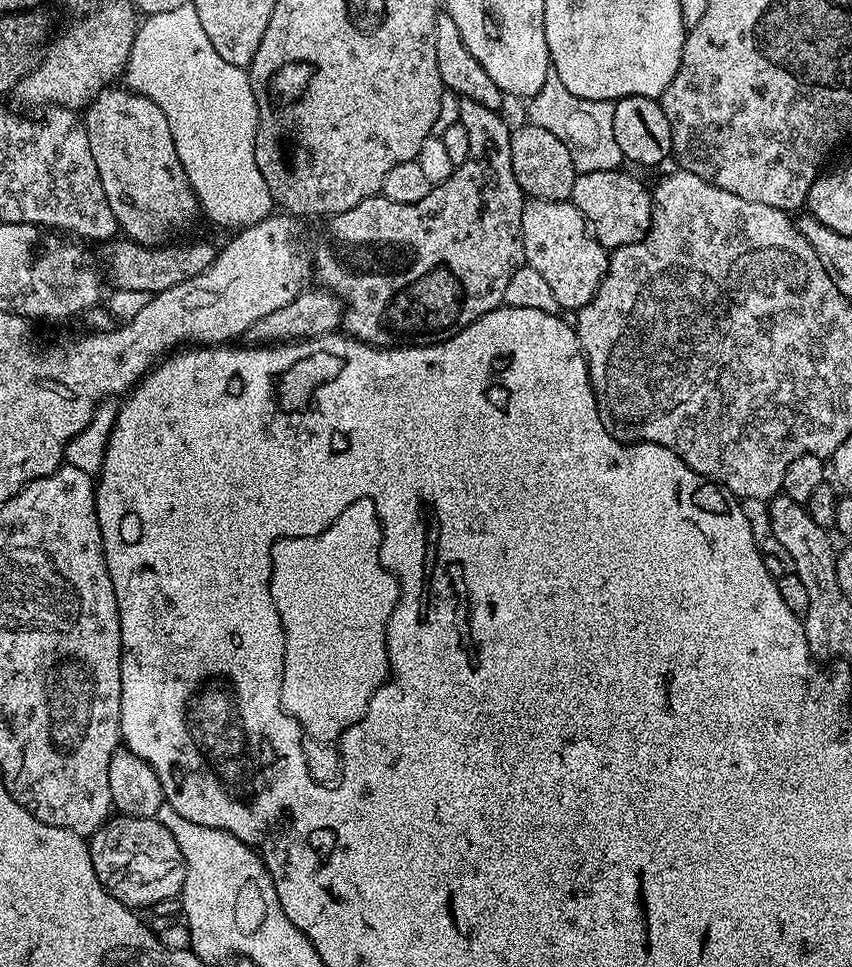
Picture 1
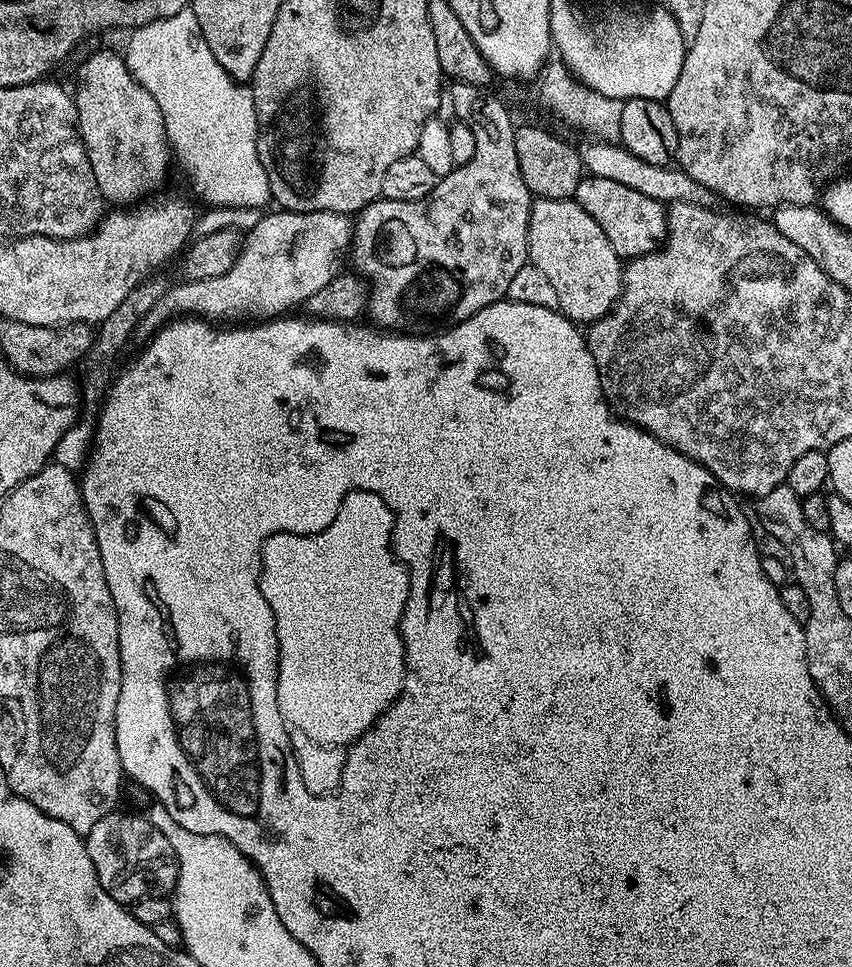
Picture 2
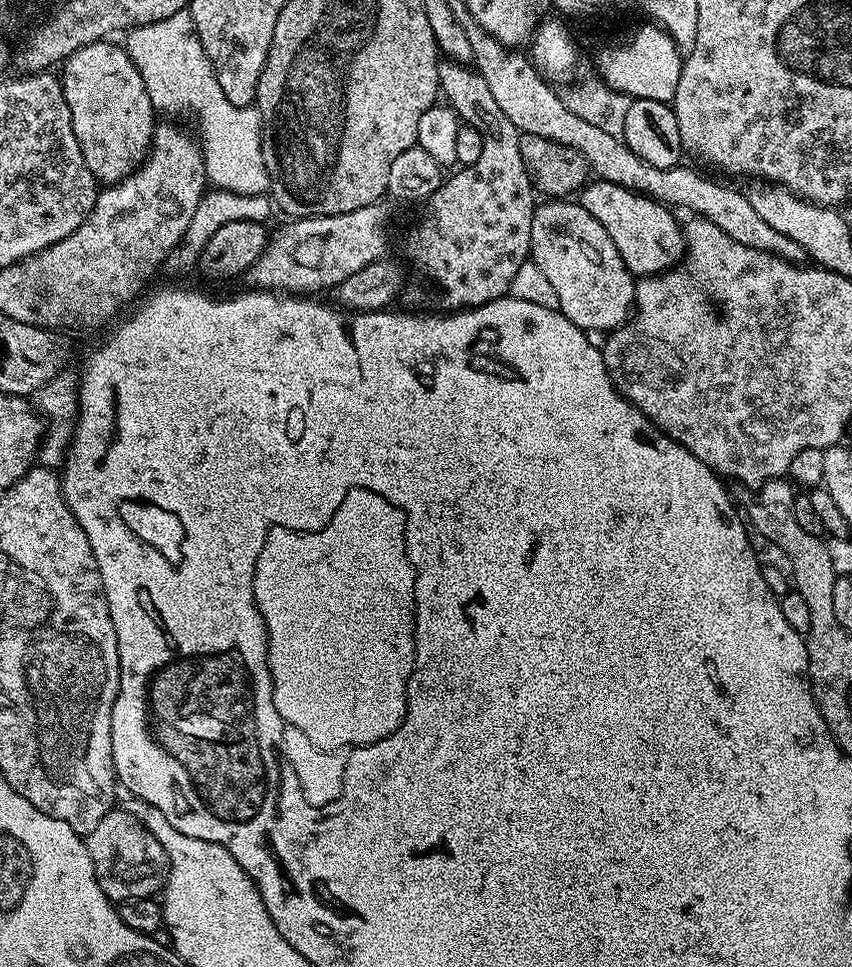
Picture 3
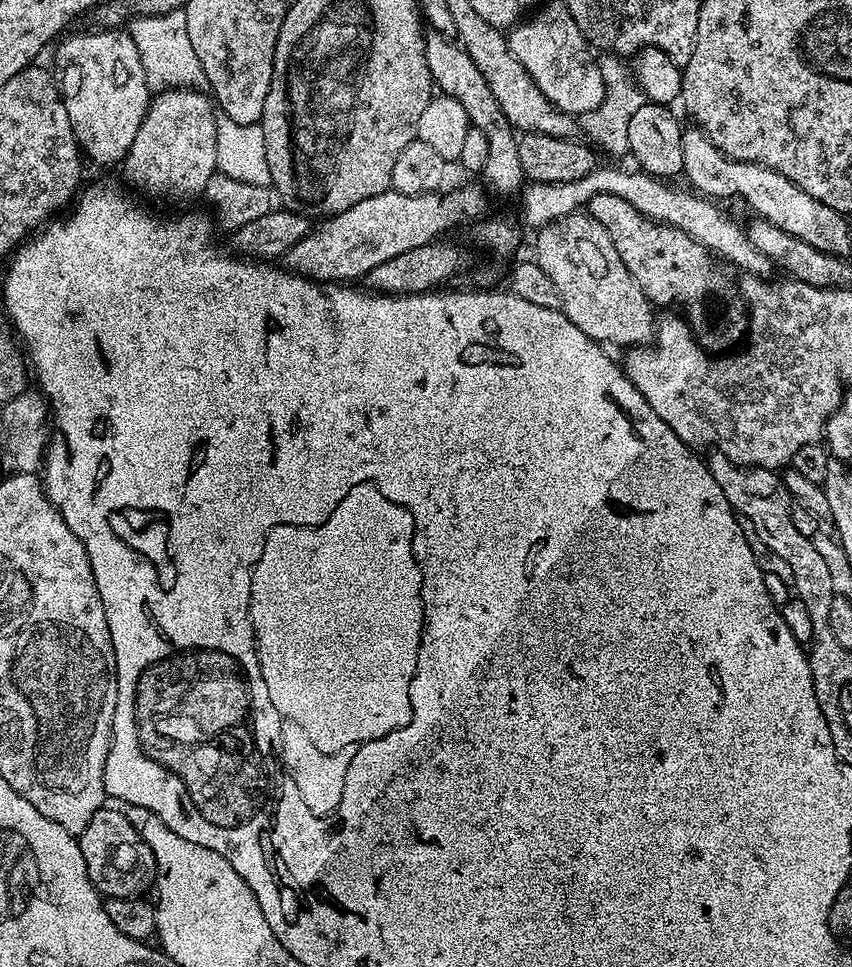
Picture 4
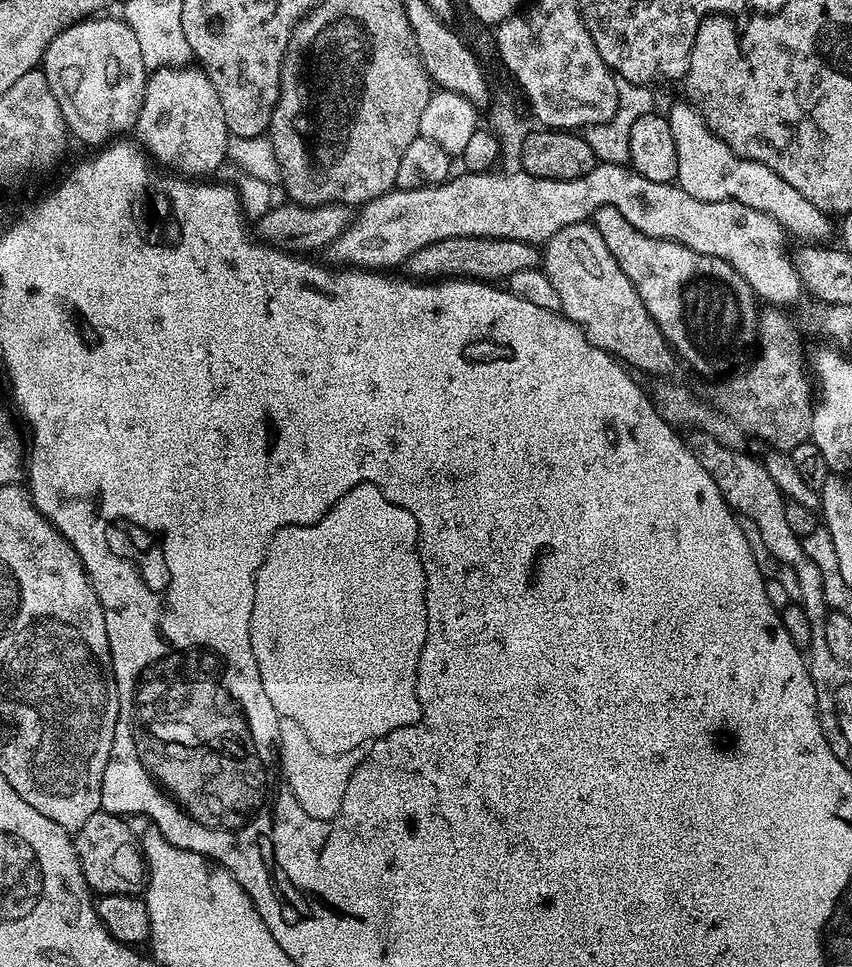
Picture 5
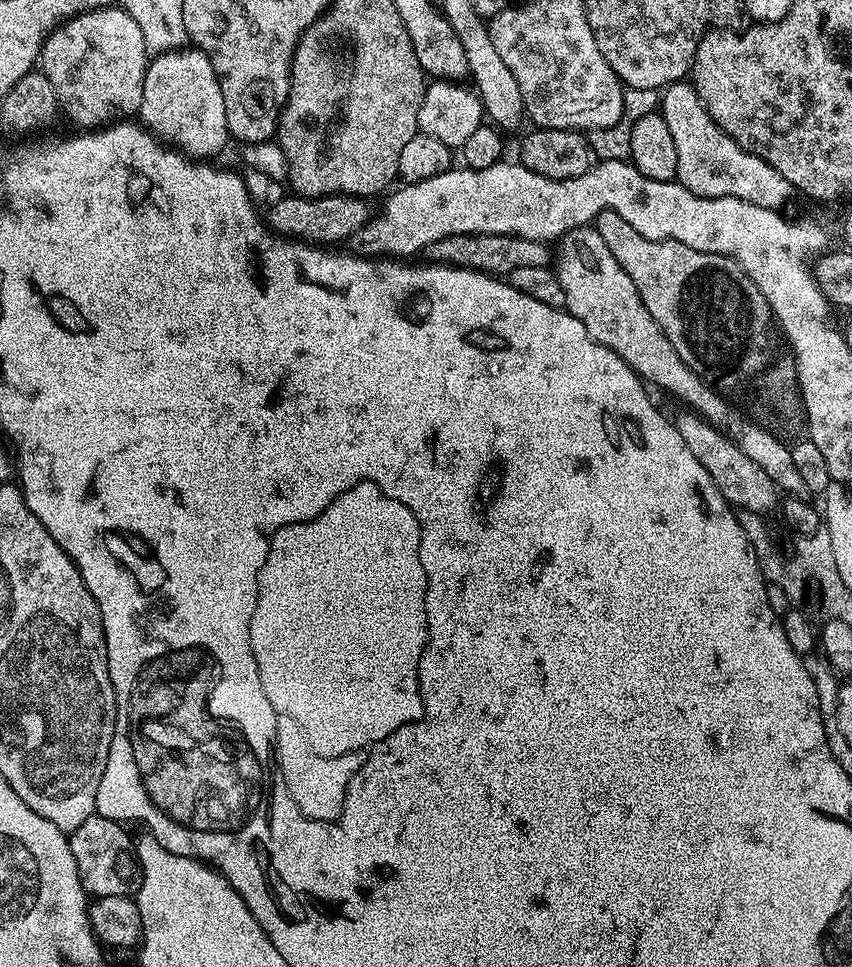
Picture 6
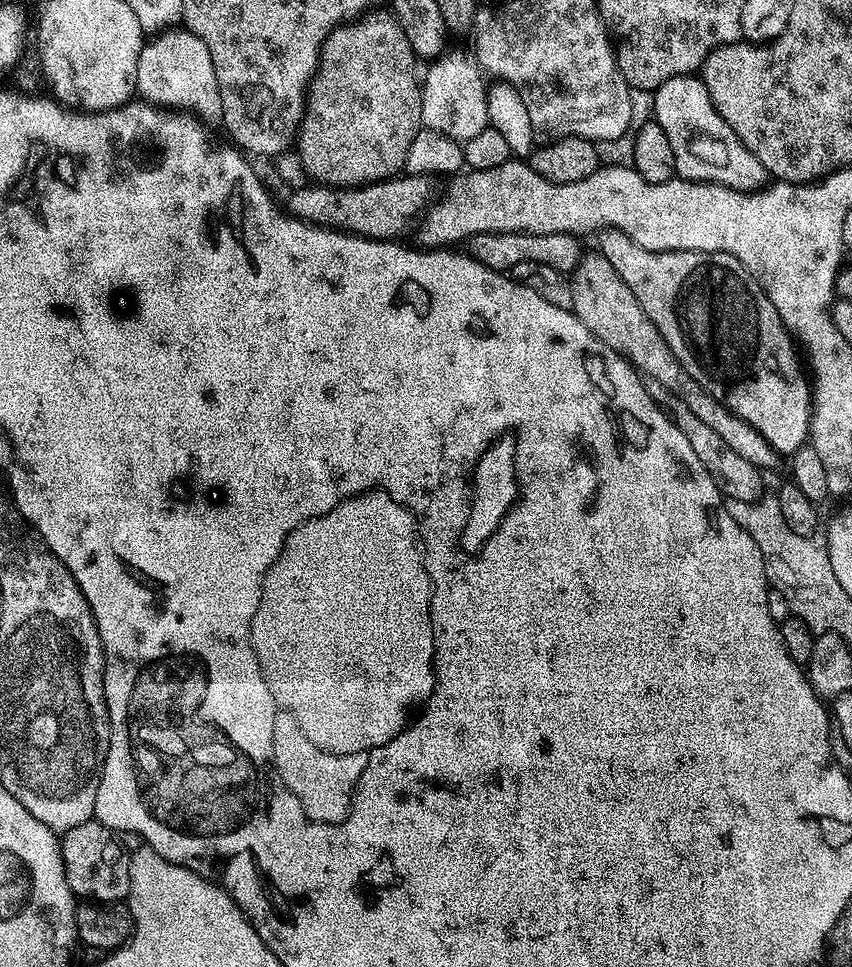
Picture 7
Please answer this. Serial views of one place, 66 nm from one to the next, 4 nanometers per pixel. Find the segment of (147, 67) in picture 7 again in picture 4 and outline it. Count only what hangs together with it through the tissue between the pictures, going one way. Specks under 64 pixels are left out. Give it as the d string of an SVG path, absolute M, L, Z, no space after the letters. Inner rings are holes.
M166 88L149 99L142 126L122 161L134 187L156 196L199 197L203 193L210 176L218 172L218 112L205 96L196 88Z

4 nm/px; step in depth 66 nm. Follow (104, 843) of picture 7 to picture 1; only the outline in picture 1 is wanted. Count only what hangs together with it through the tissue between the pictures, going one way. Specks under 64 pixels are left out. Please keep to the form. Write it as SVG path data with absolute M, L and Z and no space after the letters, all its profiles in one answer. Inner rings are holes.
M119 814L113 815L111 818L104 821L104 826L97 830L90 838L88 853L94 862L94 874L98 874L98 882L104 884L104 889L112 895L118 902L128 905L133 910L141 910L140 908L151 909L154 904L161 902L163 899L179 897L180 891L184 889L184 855L178 846L178 842L174 838L174 834L170 834L170 830L166 826L162 826L159 820L149 818L147 816L122 816Z

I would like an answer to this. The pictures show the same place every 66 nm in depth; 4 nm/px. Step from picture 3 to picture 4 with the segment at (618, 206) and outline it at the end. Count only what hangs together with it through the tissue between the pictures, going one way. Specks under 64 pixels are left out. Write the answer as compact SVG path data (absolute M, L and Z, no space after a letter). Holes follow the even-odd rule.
M594 194L594 198L588 200L586 212L606 234L610 234L618 258L622 258L626 270L630 270L634 282L642 286L653 305L676 303L684 308L680 310L692 327L696 341L706 351L727 353L747 337L748 313L737 277L732 277L723 268L723 263L716 264L717 257L690 238L690 234L659 220L651 220L626 202L626 198L618 198L618 194Z

